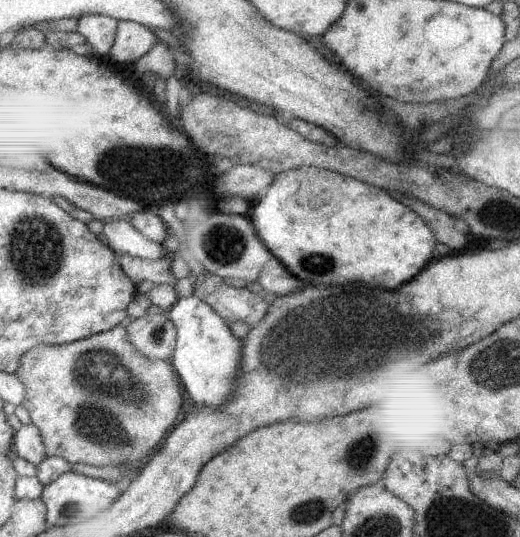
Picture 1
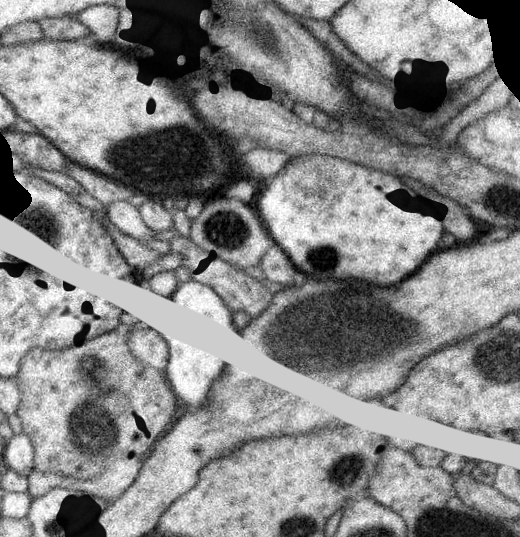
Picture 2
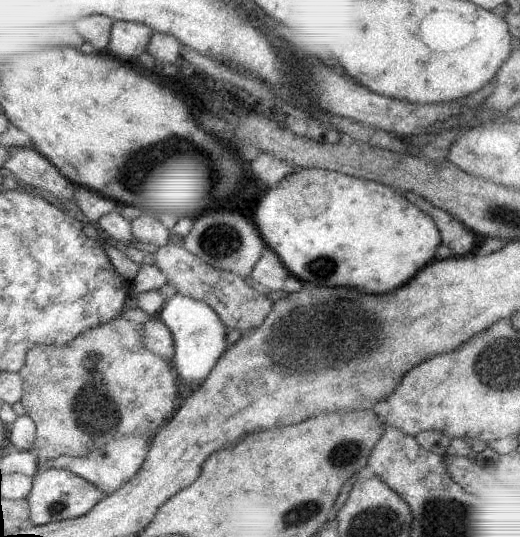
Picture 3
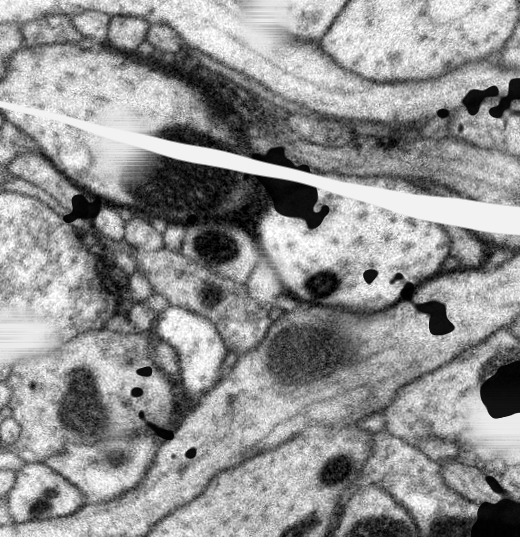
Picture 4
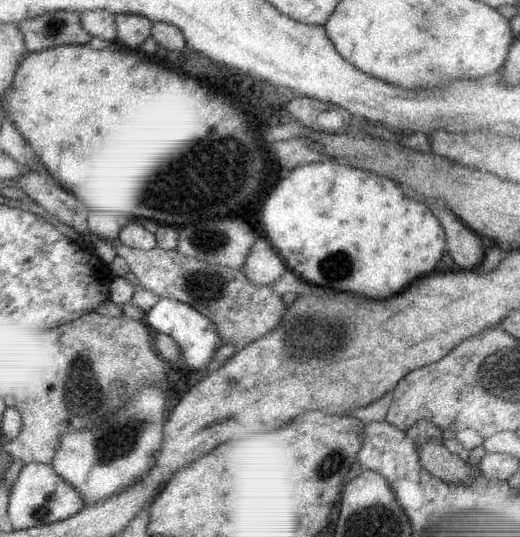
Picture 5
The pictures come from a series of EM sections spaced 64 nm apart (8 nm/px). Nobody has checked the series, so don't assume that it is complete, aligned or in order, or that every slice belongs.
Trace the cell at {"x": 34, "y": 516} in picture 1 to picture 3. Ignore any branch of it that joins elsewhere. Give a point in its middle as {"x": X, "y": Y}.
{"x": 12, "y": 514}

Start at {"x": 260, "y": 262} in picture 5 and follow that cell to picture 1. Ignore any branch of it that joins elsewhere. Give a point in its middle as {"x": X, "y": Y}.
{"x": 275, "y": 278}

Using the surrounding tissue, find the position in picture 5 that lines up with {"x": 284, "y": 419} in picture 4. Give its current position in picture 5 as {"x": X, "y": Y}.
{"x": 293, "y": 404}

